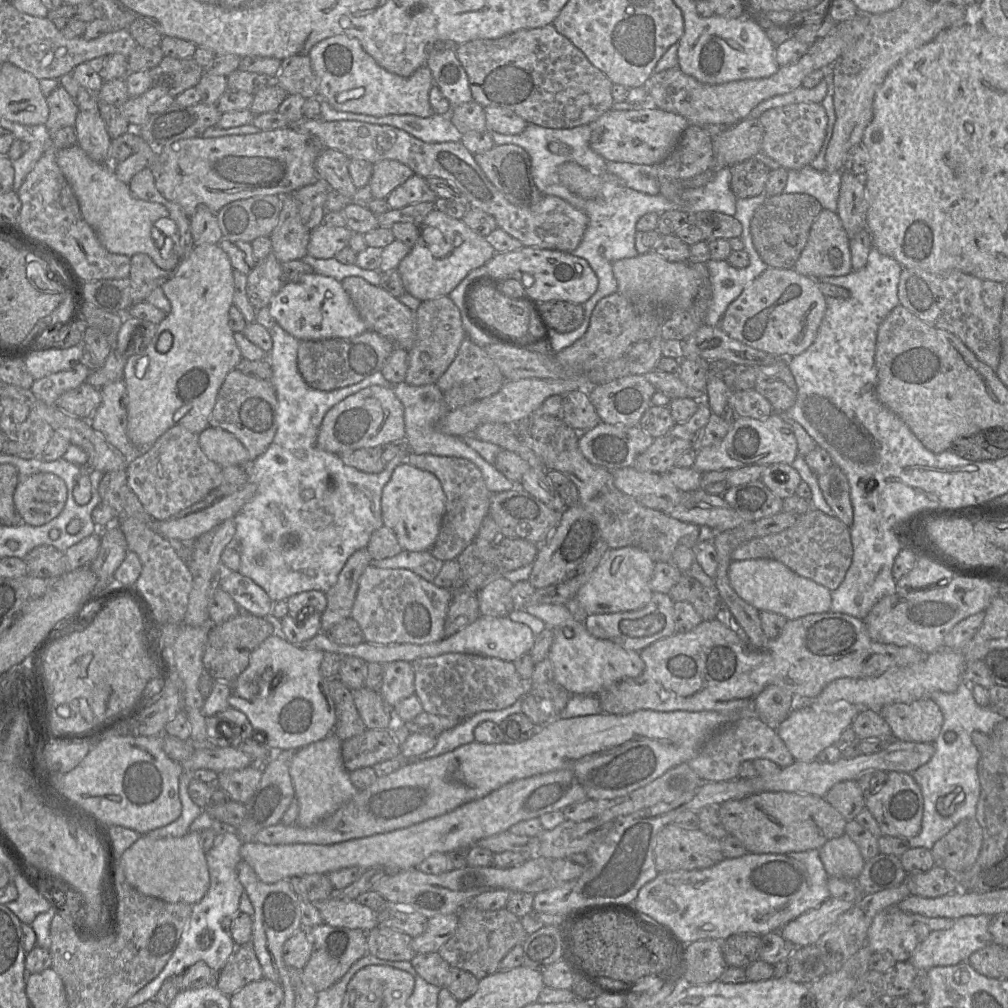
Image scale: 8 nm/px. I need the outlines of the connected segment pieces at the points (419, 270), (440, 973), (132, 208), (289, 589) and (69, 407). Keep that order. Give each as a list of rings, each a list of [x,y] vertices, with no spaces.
[[[434,209],[418,225],[419,238],[397,267],[406,293],[423,301],[448,296],[474,269],[496,254],[485,237],[471,230],[461,219]]]
[[[438,952],[416,954],[411,960],[415,971],[429,984],[448,988],[452,967]]]
[[[78,144],[59,149],[57,164],[77,198],[83,219],[107,251],[128,257],[138,253],[146,254],[159,268],[166,271],[178,266],[179,257],[173,249],[172,239],[166,237],[161,245],[161,235],[155,227],[159,219],[169,216],[164,205],[136,198],[128,185],[116,177],[111,163],[93,161]]]
[[[279,324],[268,329],[272,349],[267,359],[272,368],[271,382],[277,395],[277,429],[268,448],[244,468],[248,481],[256,486],[256,492],[234,517],[236,523],[235,543],[240,553],[238,572],[260,586],[272,601],[310,590],[326,593],[337,581],[348,558],[357,550],[366,548],[372,533],[384,525],[381,512],[381,497],[384,486],[394,469],[405,462],[409,448],[401,444],[400,453],[389,461],[384,470],[372,474],[347,466],[336,453],[317,447],[317,435],[325,414],[346,397],[358,391],[378,385],[392,389],[381,372],[362,381],[332,391],[315,390],[307,385],[297,366],[299,340],[286,332]]]
[[[85,382],[62,394],[57,400],[57,406],[70,415],[90,419],[100,402],[101,388]]]

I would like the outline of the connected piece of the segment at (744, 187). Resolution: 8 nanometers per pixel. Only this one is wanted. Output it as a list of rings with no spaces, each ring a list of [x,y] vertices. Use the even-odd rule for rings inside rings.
[[[750,158],[730,169],[730,188],[737,199],[755,197],[765,192],[771,169],[758,159]]]

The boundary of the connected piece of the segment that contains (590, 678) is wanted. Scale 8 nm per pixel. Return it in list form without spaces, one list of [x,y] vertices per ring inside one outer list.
[[[530,605],[525,609],[541,619],[554,631],[548,658],[552,663],[554,681],[571,695],[597,696],[603,689],[626,678],[639,677],[645,670],[640,652],[626,650],[609,640],[591,635],[583,622],[577,621],[562,605]]]

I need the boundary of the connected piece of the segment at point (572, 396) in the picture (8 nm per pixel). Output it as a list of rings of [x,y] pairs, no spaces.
[[[574,390],[562,397],[562,419],[576,431],[588,431],[602,422],[587,390]]]

